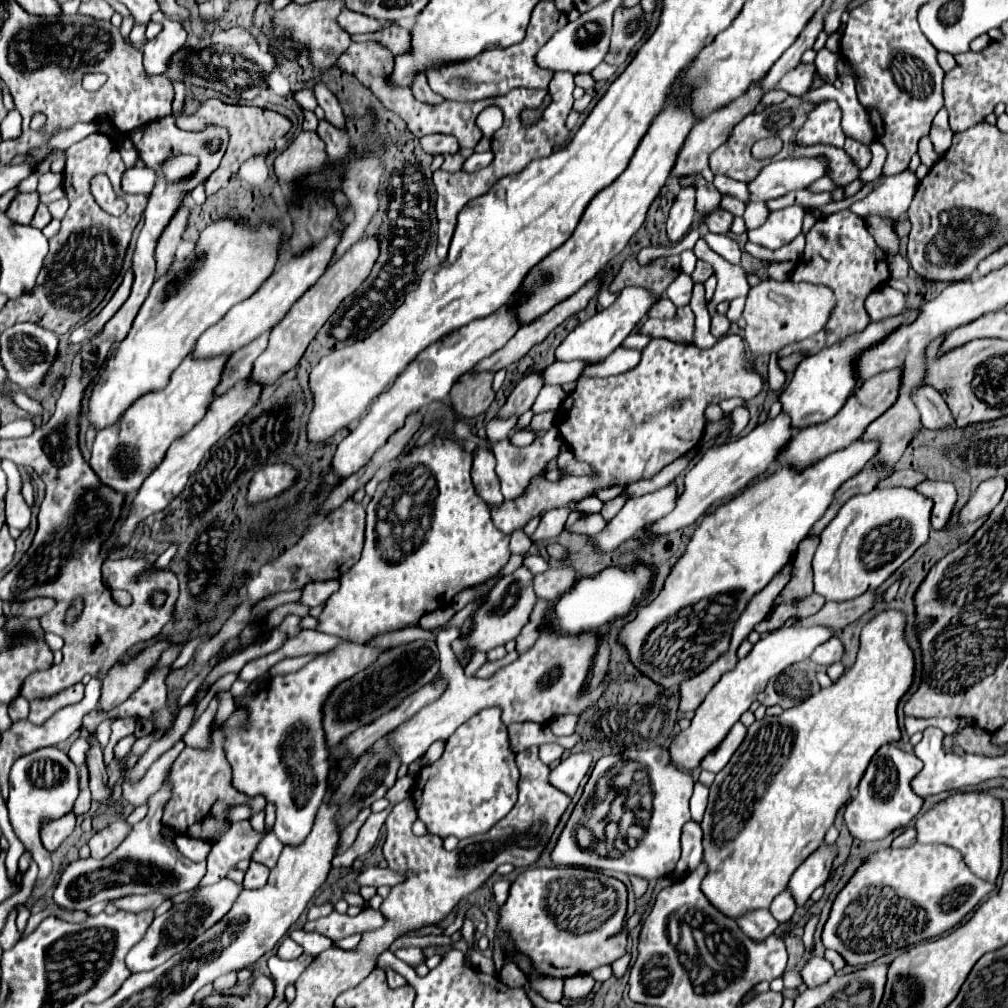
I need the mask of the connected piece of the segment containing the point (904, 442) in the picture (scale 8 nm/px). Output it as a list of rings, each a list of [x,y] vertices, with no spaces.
[[[901,392],[897,402],[875,422],[869,424],[861,440],[879,442],[877,460],[893,466],[913,442],[921,430],[921,420],[917,406],[911,400],[911,392]]]

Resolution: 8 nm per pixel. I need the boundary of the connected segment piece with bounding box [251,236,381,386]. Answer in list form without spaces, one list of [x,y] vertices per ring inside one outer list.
[[[377,236],[361,238],[337,262],[333,262],[325,270],[325,274],[309,288],[309,292],[305,292],[291,306],[291,310],[285,314],[285,318],[277,326],[273,326],[271,336],[269,336],[269,346],[255,360],[255,368],[251,372],[253,380],[257,380],[257,382],[261,382],[265,386],[273,384],[283,372],[291,370],[301,360],[305,348],[317,336],[317,332],[321,330],[321,326],[331,318],[331,314],[341,306],[341,302],[347,296],[351,296],[365,282],[365,278],[371,274],[371,268],[375,266],[377,256],[379,256],[379,244],[381,244],[381,240]]]

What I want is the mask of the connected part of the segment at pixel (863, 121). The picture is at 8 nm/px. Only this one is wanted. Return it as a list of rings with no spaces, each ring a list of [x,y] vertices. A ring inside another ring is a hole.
[[[838,75],[842,81],[840,88],[824,84],[819,88],[810,89],[802,95],[804,101],[819,103],[826,99],[834,99],[842,111],[841,126],[846,136],[851,136],[869,145],[869,134],[875,140],[875,131],[869,122],[869,115],[861,106],[855,88],[855,80],[850,75]]]

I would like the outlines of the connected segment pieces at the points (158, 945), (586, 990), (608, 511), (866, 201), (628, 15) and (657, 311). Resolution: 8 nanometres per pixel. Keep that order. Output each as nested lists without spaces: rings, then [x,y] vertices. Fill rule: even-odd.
[[[223,878],[213,886],[199,886],[191,898],[187,898],[181,904],[173,904],[173,908],[169,912],[165,912],[163,916],[157,916],[157,920],[153,920],[153,924],[149,926],[143,940],[137,942],[129,950],[127,968],[135,974],[135,972],[153,970],[153,968],[165,964],[171,956],[181,952],[191,940],[195,940],[205,930],[209,930],[213,924],[217,924],[217,920],[221,920],[229,912],[229,908],[235,904],[241,890],[243,890],[243,886],[235,884],[229,878]]]
[[[577,975],[564,980],[563,998],[579,1001],[592,992],[595,980],[590,975]]]
[[[619,496],[619,498],[611,500],[611,502],[607,502],[607,504],[603,506],[603,510],[601,510],[603,518],[605,518],[605,520],[611,520],[611,518],[625,506],[625,502],[627,502],[627,496]]]
[[[909,170],[897,176],[889,176],[877,190],[849,206],[849,210],[861,218],[867,214],[879,214],[897,220],[909,208],[917,184],[919,184],[917,176]]]
[[[641,6],[635,8],[617,8],[613,16],[613,32],[611,32],[611,44],[605,62],[613,66],[621,66],[629,52],[635,48],[635,44],[643,38],[647,30],[647,24],[643,20]]]
[[[663,296],[651,310],[649,310],[649,318],[673,318],[675,316],[675,304]]]

